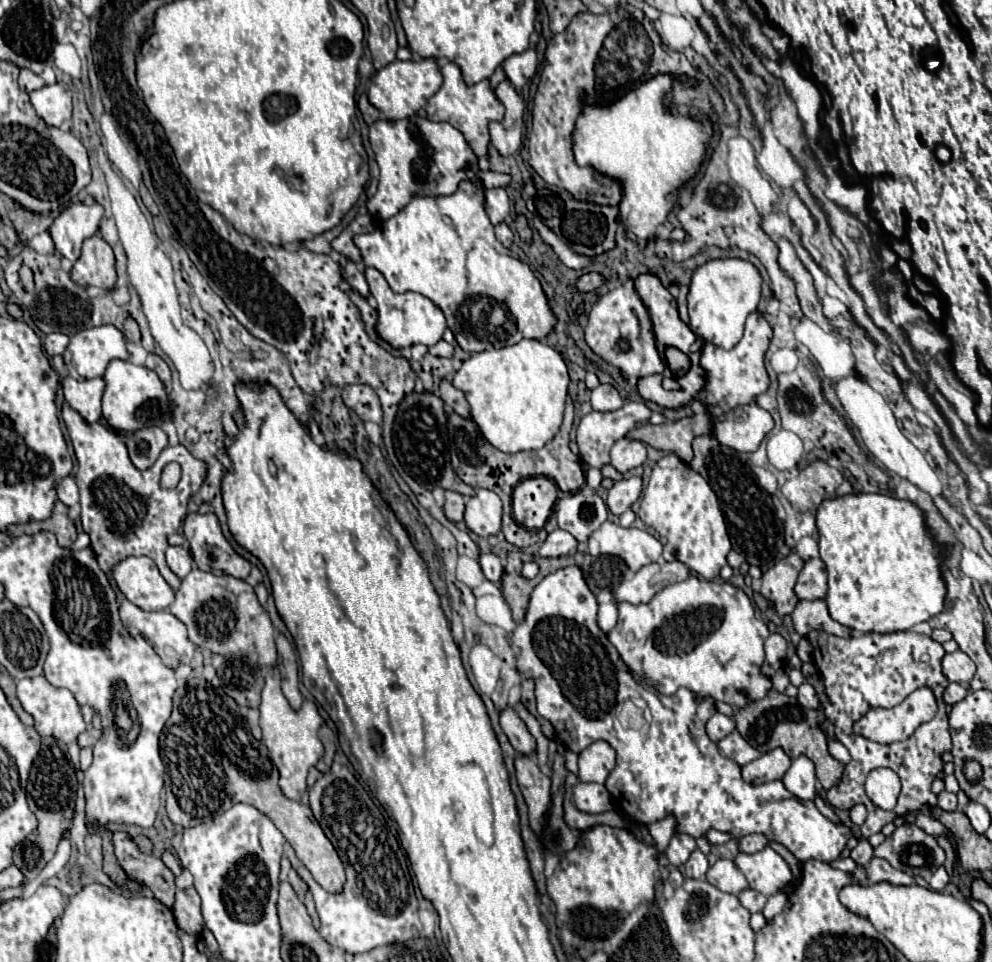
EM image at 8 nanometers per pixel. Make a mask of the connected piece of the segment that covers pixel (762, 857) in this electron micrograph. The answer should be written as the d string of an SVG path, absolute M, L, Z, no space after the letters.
M766 846L756 854L740 852L734 858L734 864L746 876L750 888L758 890L764 896L776 894L792 880L788 864L770 846Z

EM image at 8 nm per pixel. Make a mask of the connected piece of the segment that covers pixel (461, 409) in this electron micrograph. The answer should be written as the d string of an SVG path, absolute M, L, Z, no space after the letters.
M446 378L440 382L440 398L444 400L444 404L448 404L454 412L458 412L464 418L470 418L468 412L468 402L464 398L464 394L452 386L452 382L448 382Z

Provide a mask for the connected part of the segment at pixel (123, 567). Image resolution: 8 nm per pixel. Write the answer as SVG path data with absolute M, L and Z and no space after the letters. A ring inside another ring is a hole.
M146 556L124 558L114 566L112 578L118 590L142 610L166 610L174 600L174 590Z

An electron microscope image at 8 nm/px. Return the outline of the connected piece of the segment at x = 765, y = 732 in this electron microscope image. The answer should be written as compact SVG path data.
M770 690L762 700L756 700L738 708L732 718L736 722L736 730L762 754L774 748L782 748L792 760L798 756L808 756L816 766L816 776L824 786L824 790L832 788L842 778L844 764L832 758L828 752L826 736L820 730L820 722L824 720L820 710L802 708L796 698L788 698L786 694Z

